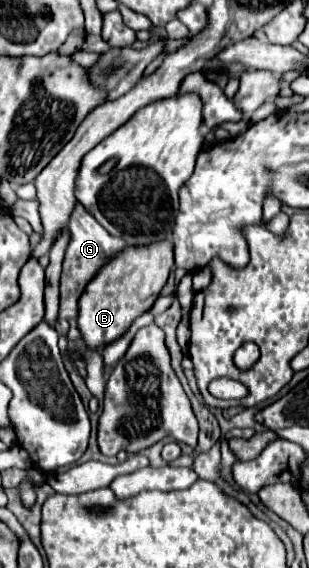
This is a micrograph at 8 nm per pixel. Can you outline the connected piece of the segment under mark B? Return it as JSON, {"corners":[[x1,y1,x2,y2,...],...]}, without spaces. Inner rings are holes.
{"corners":[[167,240,155,242,153,246,129,246,121,254,115,254,79,296,77,326,85,344,93,350,101,350,103,346,119,340,135,318,153,308,171,274,171,268,173,244]]}

